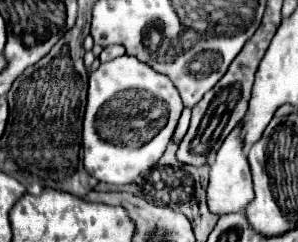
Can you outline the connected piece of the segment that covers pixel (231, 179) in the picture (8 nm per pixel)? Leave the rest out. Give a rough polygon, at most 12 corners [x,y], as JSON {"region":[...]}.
{"region":[[241,125],[209,169],[207,203],[217,215],[253,199]]}

